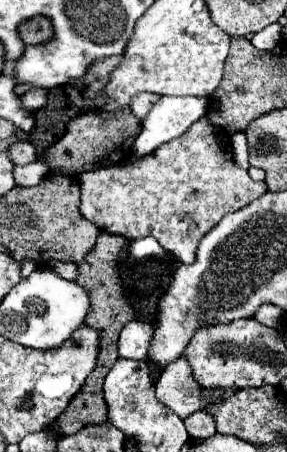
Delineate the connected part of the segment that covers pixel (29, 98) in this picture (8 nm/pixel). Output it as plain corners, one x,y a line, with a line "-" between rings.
32,88
30,92
26,92
22,96
22,102
24,102
26,108
38,110
38,108
42,108
46,104
46,94
48,94
48,90
44,90
44,88

